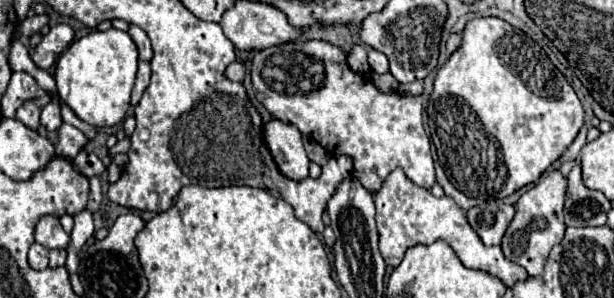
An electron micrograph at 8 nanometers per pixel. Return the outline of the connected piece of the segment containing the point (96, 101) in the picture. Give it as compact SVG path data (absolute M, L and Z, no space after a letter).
M109 28L105 32L89 32L75 40L55 66L55 82L61 100L87 124L103 128L125 118L129 96L137 74L137 46L127 32Z

